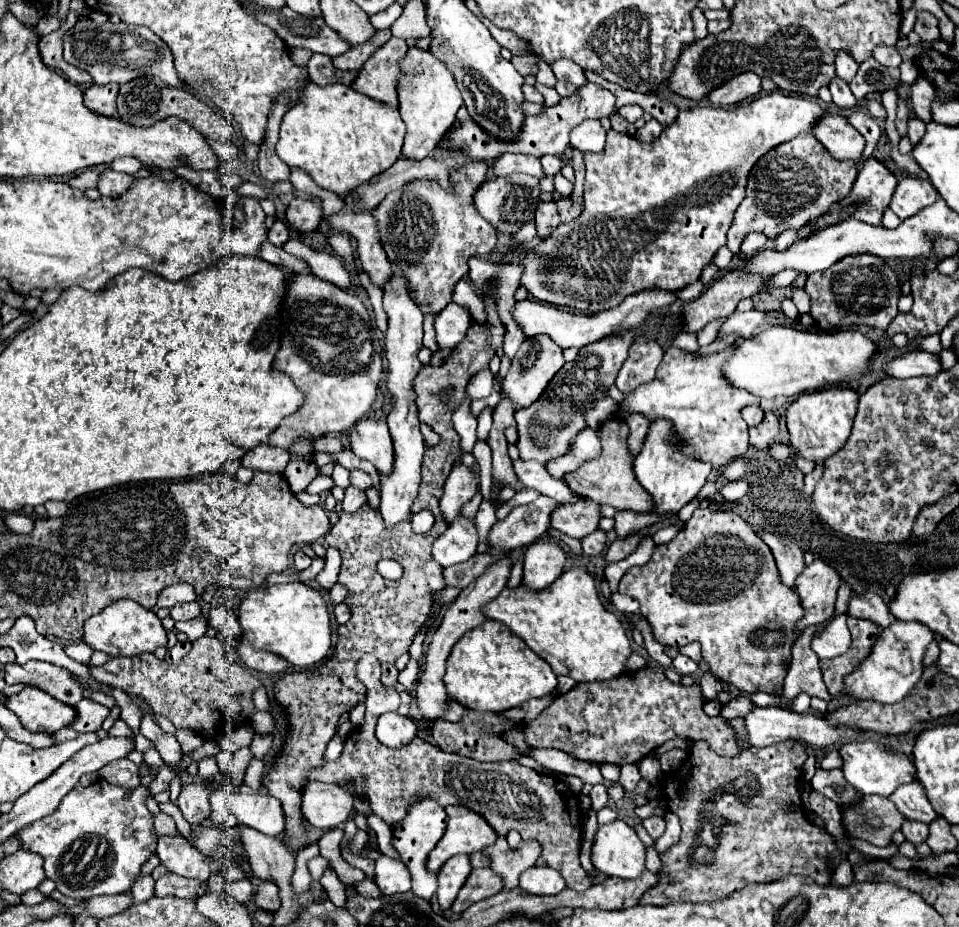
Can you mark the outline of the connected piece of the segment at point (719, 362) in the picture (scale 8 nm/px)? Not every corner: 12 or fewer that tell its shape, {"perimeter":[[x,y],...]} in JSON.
{"perimeter":[[737,344],[701,358],[673,346],[657,380],[619,410],[671,420],[717,470],[749,448],[745,406],[773,412],[729,384]]}

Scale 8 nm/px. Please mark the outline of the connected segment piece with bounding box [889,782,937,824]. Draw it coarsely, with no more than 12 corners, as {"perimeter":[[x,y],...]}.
{"perimeter":[[919,782],[901,784],[889,800],[909,820],[937,818]]}

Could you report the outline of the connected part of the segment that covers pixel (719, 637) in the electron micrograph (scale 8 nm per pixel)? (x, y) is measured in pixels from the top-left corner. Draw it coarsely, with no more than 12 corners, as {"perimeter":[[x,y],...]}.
{"perimeter":[[695,510],[619,592],[707,672],[783,692],[803,606],[733,512]]}

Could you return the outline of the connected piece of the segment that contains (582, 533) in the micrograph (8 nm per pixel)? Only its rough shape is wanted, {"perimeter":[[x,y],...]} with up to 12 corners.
{"perimeter":[[579,498],[553,512],[551,528],[581,540],[599,528],[601,506]]}

